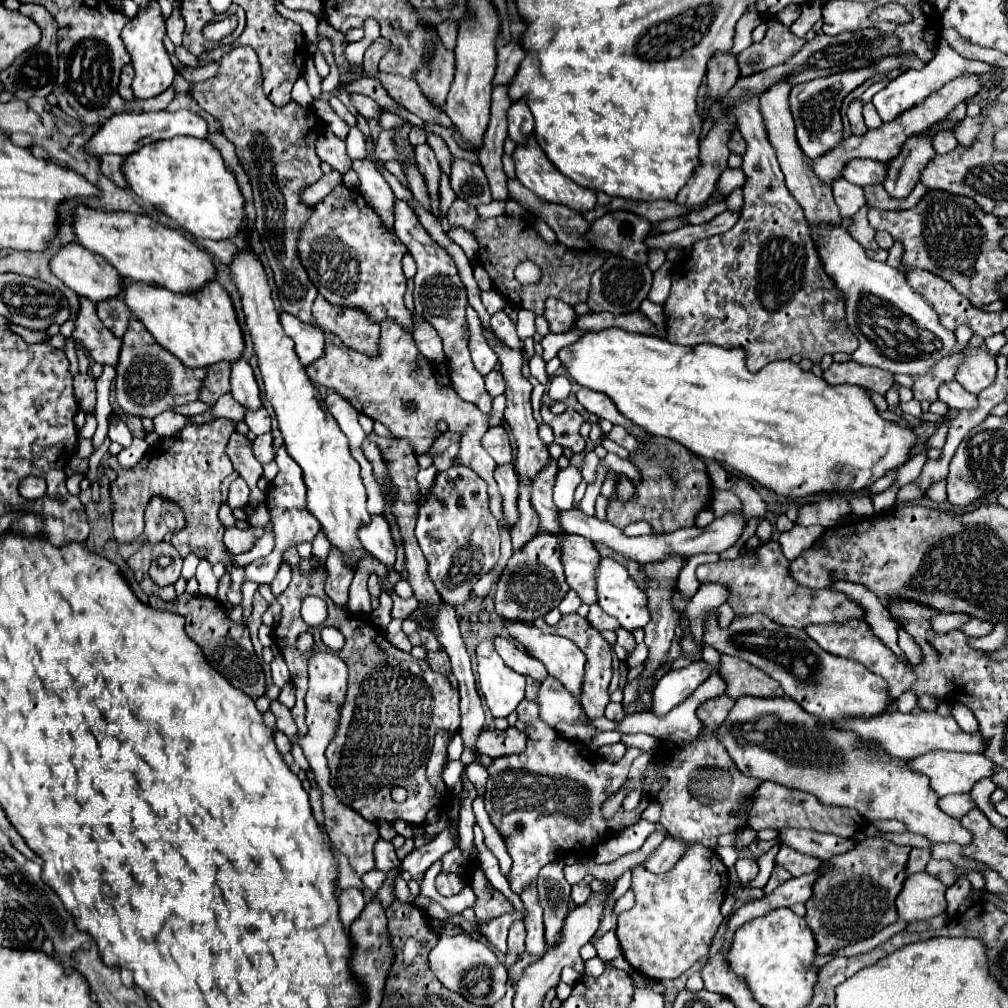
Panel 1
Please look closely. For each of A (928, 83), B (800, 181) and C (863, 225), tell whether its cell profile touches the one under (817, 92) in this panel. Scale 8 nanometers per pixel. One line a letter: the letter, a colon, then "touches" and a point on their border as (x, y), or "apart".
A: touches (917, 69)
B: touches (794, 126)
C: apart

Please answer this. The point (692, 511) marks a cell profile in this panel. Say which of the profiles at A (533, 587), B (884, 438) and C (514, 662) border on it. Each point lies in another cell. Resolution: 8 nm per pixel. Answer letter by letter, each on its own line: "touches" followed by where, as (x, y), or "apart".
A: apart
B: touches (678, 443)
C: apart

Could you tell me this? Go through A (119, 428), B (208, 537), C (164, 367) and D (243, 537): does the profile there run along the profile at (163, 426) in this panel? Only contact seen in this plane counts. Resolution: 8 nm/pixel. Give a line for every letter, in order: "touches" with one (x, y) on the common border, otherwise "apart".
A: apart
B: touches (174, 431)
C: touches (161, 412)
D: apart

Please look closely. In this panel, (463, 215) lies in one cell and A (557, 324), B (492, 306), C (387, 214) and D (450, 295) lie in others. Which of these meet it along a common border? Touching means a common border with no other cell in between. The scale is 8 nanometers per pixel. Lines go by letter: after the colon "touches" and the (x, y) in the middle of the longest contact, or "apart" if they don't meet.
A: touches (558, 300)
B: touches (501, 295)
C: apart
D: apart

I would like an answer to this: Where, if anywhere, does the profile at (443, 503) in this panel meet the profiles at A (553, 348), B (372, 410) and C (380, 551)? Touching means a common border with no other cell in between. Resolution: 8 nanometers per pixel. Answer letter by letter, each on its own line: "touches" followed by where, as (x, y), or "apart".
A: apart
B: touches (486, 490)
C: apart

